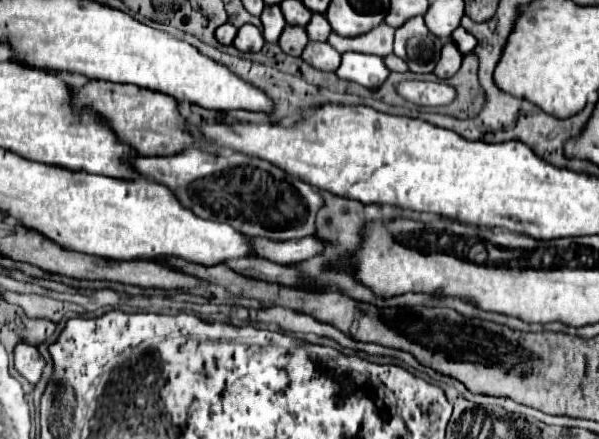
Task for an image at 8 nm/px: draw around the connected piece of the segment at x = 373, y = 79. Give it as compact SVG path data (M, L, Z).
M344 53L336 71L340 79L348 79L370 89L376 89L388 77L388 73L390 71L386 69L382 57L368 53Z

